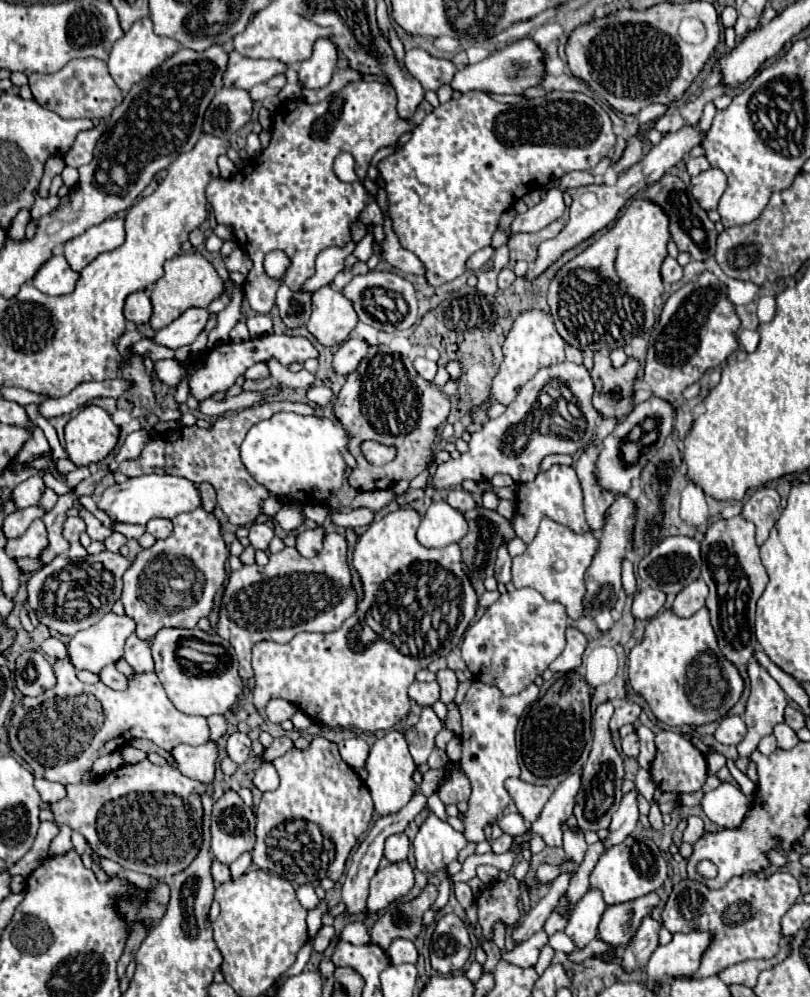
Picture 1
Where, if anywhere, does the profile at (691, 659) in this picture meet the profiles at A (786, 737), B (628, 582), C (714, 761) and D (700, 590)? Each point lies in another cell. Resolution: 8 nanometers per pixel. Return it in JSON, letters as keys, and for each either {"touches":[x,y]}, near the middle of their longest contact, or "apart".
{"A":"apart","B":"apart","C":"apart","D":{"touches":[684,617]}}

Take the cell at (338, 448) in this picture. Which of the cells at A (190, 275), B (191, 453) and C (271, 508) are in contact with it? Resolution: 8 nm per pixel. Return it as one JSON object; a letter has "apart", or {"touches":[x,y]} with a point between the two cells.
{"A":"apart","B":{"touches":[247,433]},"C":{"touches":[278,498]}}

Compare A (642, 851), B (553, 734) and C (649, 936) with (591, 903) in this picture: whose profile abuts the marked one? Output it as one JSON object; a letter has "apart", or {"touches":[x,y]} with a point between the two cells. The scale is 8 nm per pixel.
{"A":{"touches":[600,893]},"B":"apart","C":"apart"}

